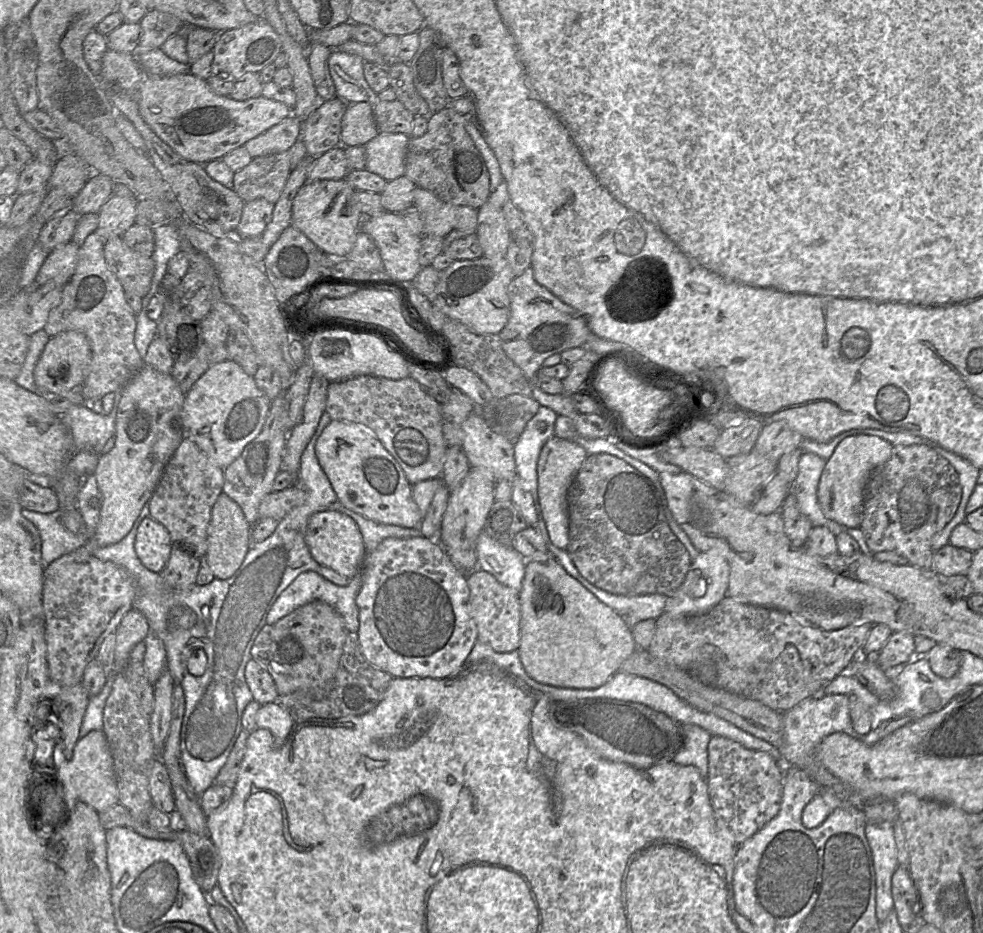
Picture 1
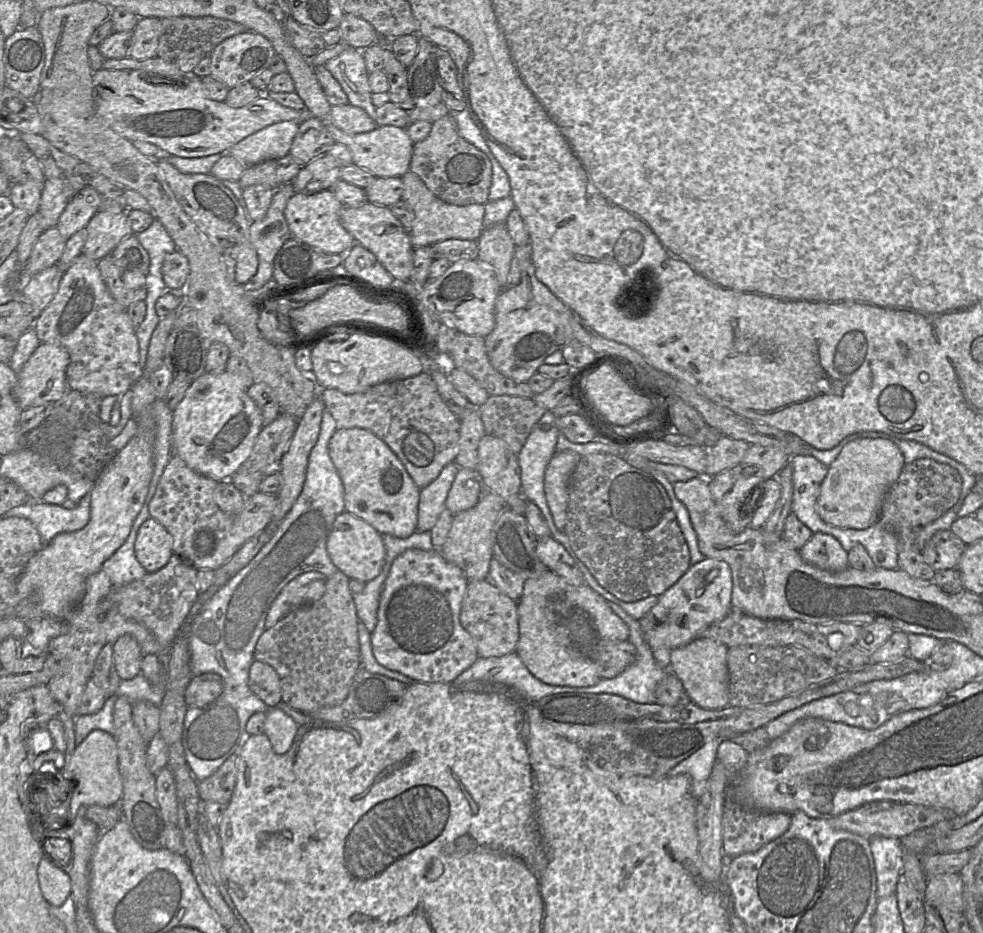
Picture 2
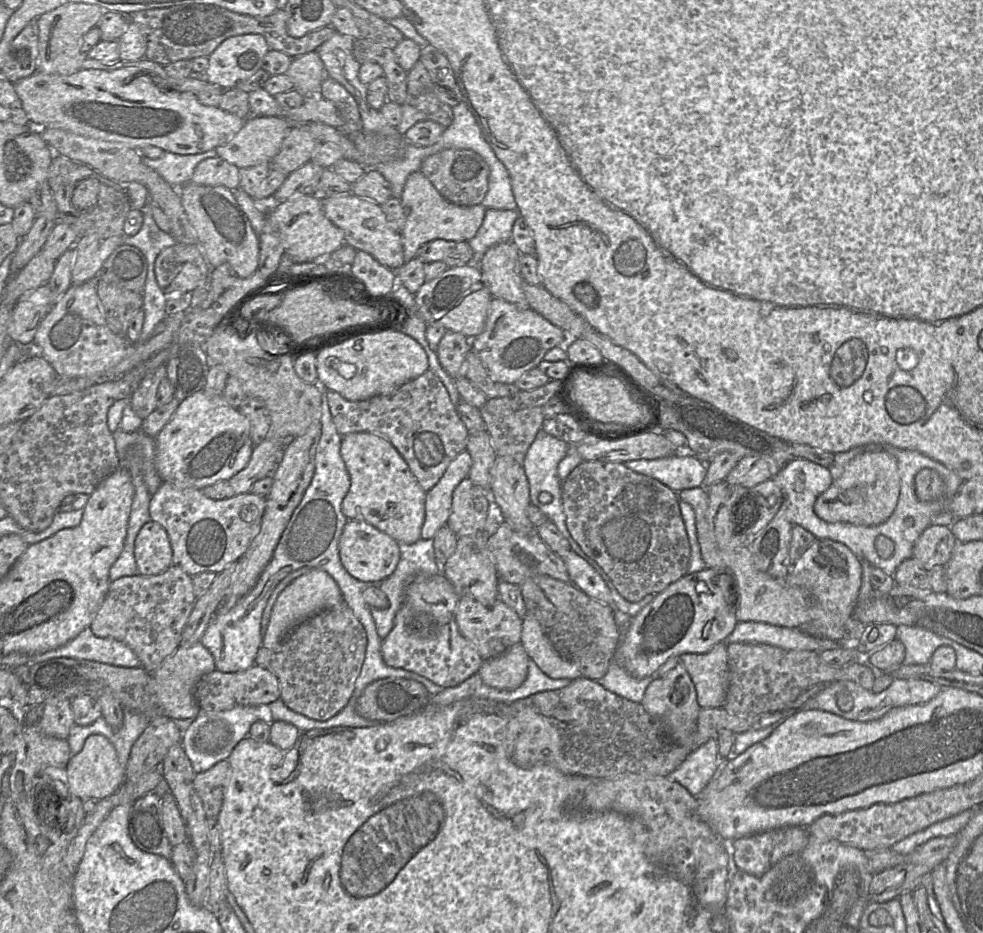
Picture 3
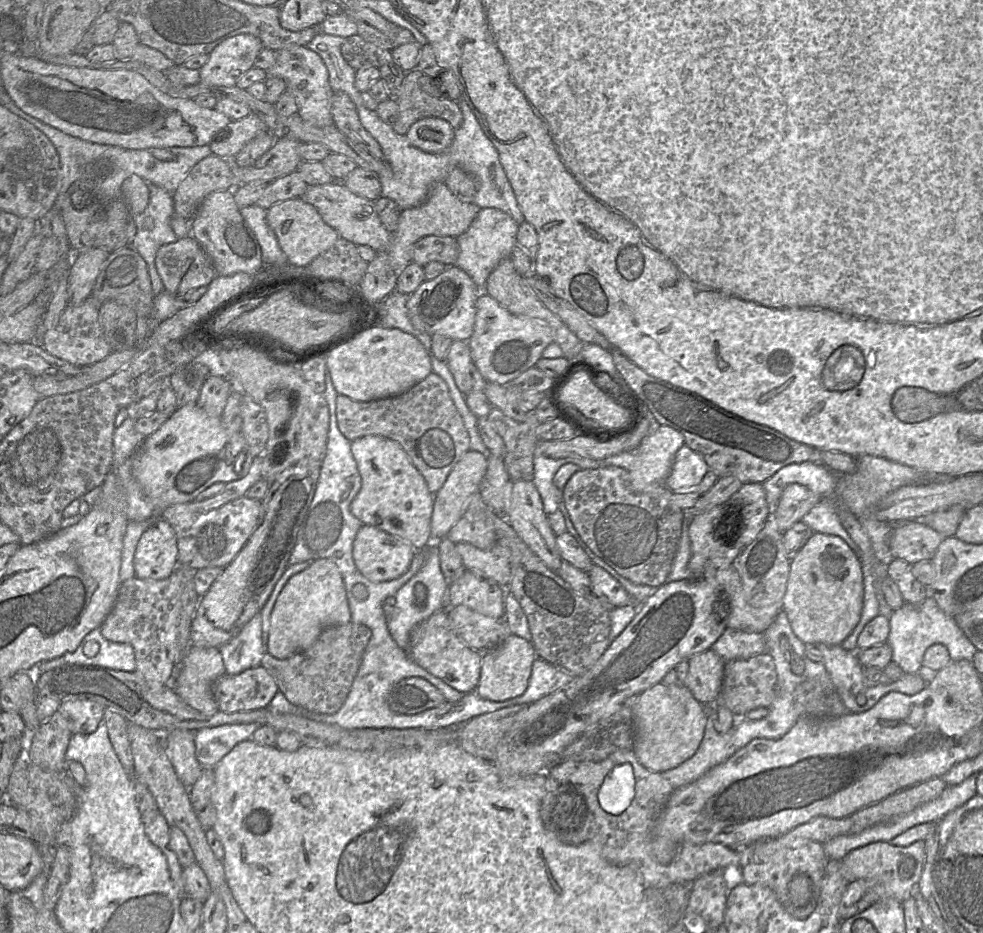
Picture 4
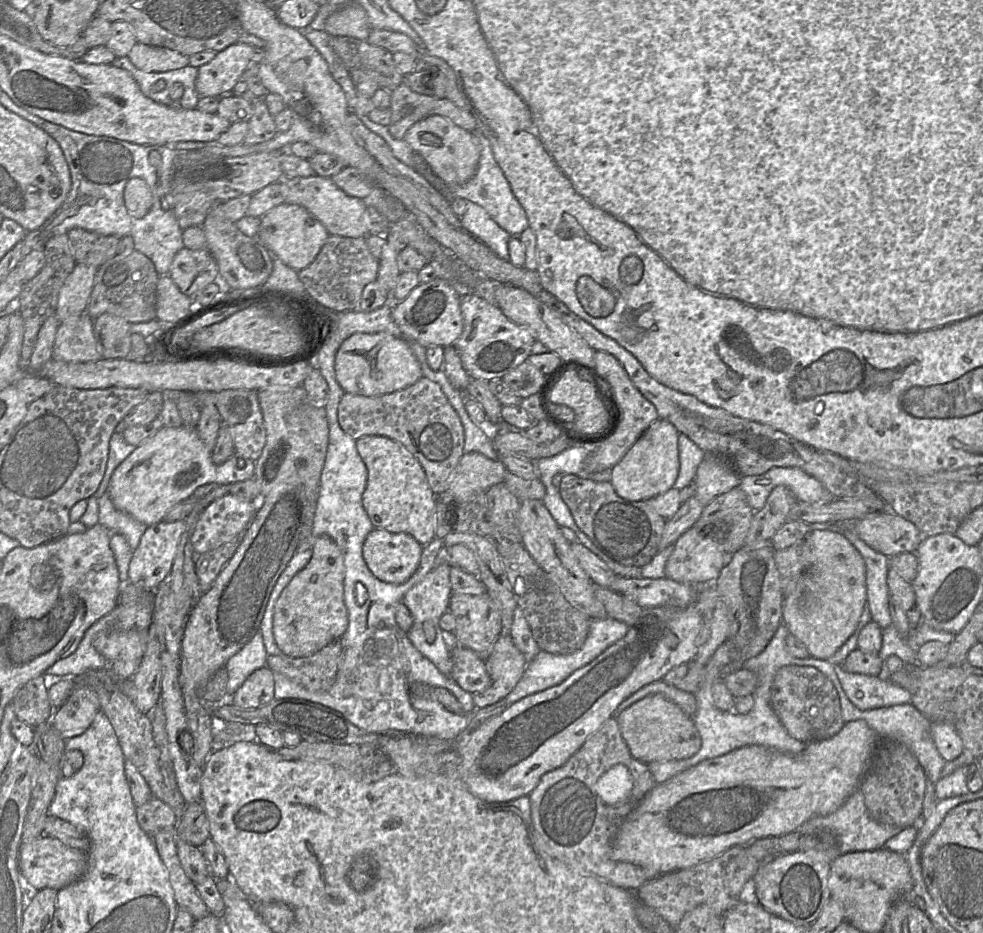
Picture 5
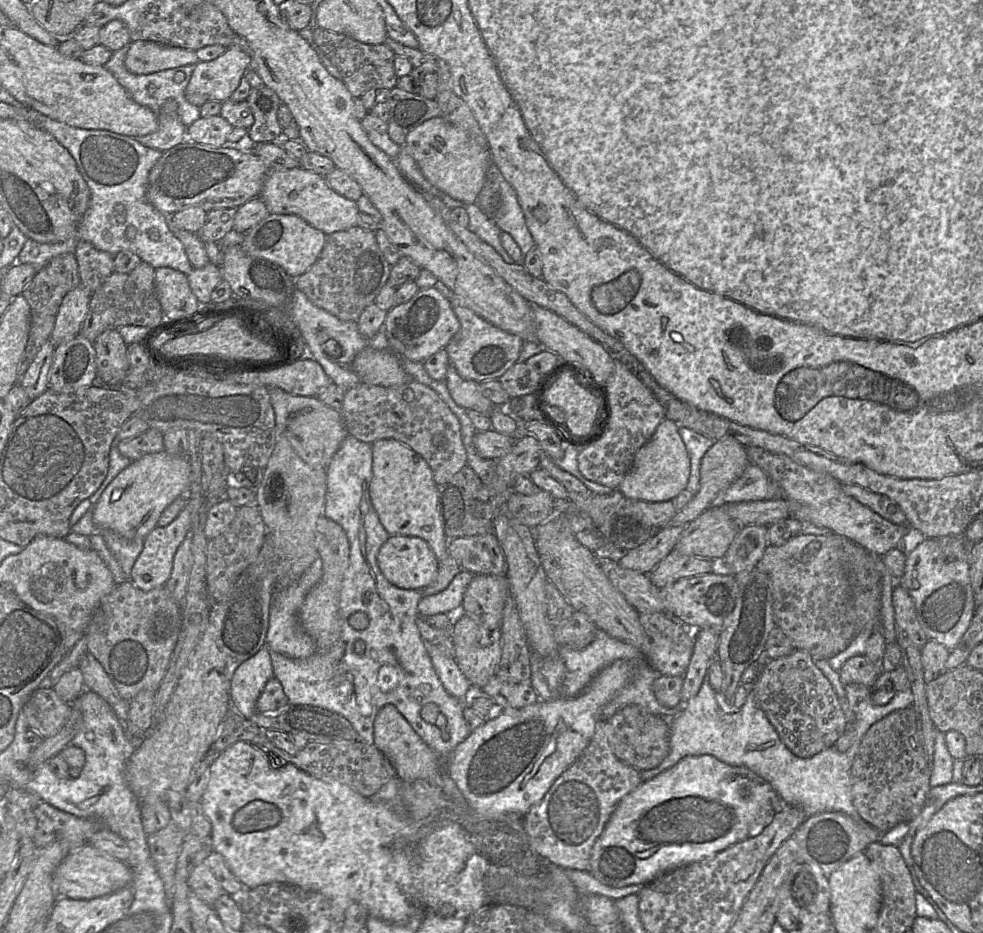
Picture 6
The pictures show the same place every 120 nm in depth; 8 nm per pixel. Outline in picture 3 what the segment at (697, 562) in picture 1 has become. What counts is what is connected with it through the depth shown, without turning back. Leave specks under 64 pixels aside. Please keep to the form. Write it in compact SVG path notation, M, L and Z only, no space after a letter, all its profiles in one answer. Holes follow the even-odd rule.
M705 568L686 574L671 583L634 616L624 631L616 648L613 662L619 664L630 675L637 678L655 676L657 670L669 658L686 653L706 653L717 643L723 642L734 630L737 620L736 584L731 570L725 568Z

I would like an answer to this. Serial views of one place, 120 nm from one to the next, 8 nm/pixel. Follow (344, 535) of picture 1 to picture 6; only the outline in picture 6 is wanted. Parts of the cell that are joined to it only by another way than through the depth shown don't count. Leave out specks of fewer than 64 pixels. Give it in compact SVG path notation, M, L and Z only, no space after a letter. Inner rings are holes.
M389 536L377 554L377 565L392 585L423 590L436 577L438 560L426 541L414 536Z

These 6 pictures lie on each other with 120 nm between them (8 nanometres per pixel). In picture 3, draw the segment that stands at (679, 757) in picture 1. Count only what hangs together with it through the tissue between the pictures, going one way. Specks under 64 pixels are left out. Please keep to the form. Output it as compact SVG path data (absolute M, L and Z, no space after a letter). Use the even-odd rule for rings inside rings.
M712 738L693 750L667 778L679 783L692 796L697 797L718 771L721 762L718 743Z

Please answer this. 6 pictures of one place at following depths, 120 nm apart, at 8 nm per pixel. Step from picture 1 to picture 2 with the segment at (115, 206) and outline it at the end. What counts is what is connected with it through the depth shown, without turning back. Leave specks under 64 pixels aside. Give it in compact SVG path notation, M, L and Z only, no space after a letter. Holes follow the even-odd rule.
M98 211L86 226L87 238L82 254L95 261L110 255L132 233L126 213Z

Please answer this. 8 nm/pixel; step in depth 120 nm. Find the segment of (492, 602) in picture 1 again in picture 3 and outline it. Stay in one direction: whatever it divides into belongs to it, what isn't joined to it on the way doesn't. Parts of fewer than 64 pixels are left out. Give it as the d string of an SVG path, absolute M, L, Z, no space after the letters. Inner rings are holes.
M460 597L455 620L460 633L476 648L483 660L502 654L521 639L522 619L499 599L490 606L484 606L472 597Z

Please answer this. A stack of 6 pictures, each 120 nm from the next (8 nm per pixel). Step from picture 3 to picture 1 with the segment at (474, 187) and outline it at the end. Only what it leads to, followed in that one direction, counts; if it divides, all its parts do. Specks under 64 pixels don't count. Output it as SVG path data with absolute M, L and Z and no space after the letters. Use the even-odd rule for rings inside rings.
M450 106L431 113L426 132L409 139L404 175L445 202L479 209L491 194L490 175L482 154L465 129L466 119L466 115Z

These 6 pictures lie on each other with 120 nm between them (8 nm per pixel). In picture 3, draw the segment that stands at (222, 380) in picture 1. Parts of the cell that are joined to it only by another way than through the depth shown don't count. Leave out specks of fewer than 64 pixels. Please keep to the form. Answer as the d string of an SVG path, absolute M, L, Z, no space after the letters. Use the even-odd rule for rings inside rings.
M203 390L193 393L183 400L172 418L156 436L154 464L163 482L177 488L202 490L217 482L228 482L248 464L253 452L250 424L237 408L230 406L222 395L210 395Z

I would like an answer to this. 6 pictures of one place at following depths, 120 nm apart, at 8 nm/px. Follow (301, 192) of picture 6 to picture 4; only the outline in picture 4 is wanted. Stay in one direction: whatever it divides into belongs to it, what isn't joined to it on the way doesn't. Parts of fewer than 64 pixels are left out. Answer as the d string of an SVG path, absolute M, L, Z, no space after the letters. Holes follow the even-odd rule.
M332 181L322 185L308 185L299 197L313 205L326 224L334 228L341 238L356 245L367 245L377 253L386 253L391 242L391 233L382 224L375 201L350 191L342 182Z

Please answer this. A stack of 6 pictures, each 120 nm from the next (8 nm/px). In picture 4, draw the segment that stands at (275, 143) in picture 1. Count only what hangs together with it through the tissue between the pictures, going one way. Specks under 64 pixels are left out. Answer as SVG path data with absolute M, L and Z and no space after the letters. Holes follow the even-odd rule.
M254 113L240 120L232 121L224 129L228 134L209 144L214 155L233 160L242 148L260 132L268 130L267 125Z

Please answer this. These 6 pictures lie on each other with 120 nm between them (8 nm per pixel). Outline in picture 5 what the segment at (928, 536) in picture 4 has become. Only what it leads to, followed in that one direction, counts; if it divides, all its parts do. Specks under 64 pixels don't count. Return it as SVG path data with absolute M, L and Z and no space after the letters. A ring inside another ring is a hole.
M888 508L867 514L863 518L855 521L852 524L852 528L859 538L868 546L888 558L905 552L914 553L922 540L927 538L921 534L919 529L913 523L902 516L893 513Z

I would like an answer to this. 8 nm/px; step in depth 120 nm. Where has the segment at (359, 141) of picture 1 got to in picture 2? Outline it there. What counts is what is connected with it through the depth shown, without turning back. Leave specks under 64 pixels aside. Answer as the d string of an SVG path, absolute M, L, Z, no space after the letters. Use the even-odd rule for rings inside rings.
M349 103L331 106L327 118L323 120L349 134L370 132L378 126L362 108Z

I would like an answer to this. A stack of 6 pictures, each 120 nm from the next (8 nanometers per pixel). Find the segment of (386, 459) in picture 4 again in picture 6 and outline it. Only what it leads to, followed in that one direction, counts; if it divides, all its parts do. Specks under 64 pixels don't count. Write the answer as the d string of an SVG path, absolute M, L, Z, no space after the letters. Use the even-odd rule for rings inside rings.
M395 439L371 444L371 504L386 532L391 536L414 536L427 542L438 561L449 555L448 541L437 510L437 485L426 461L410 447Z

